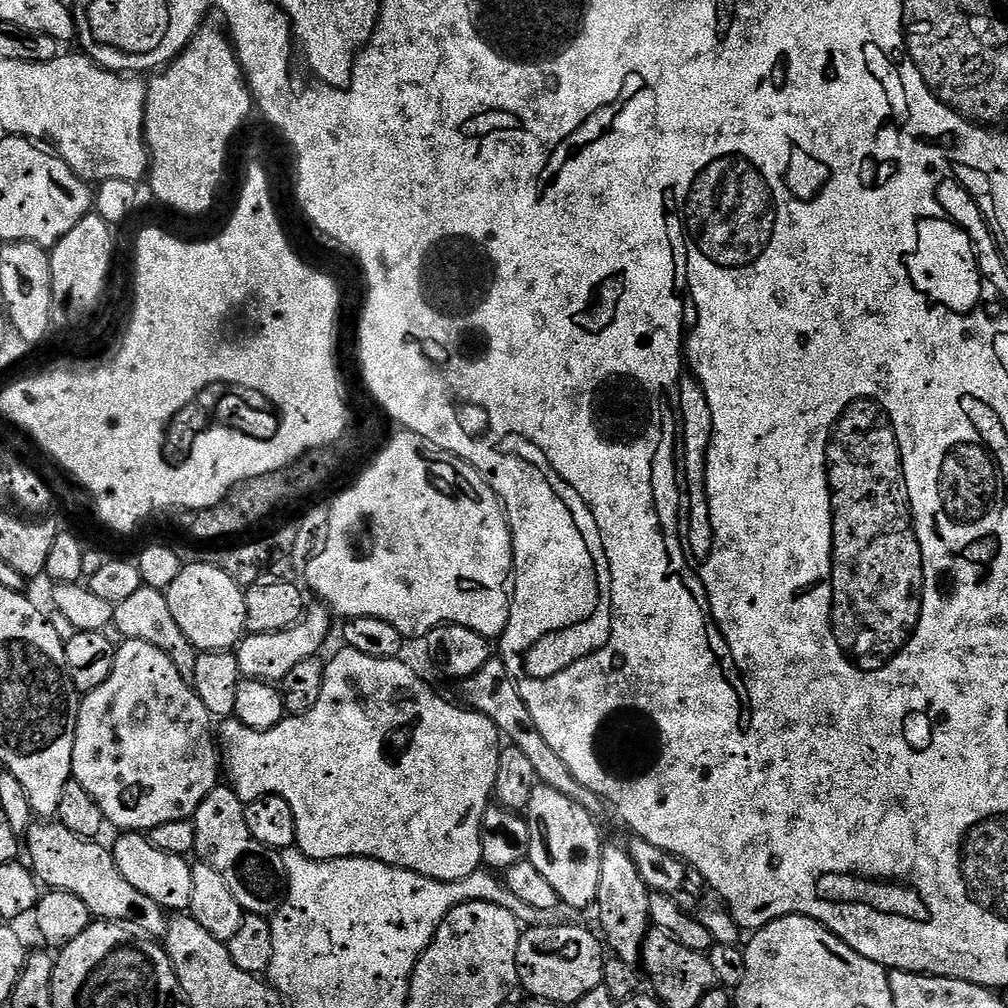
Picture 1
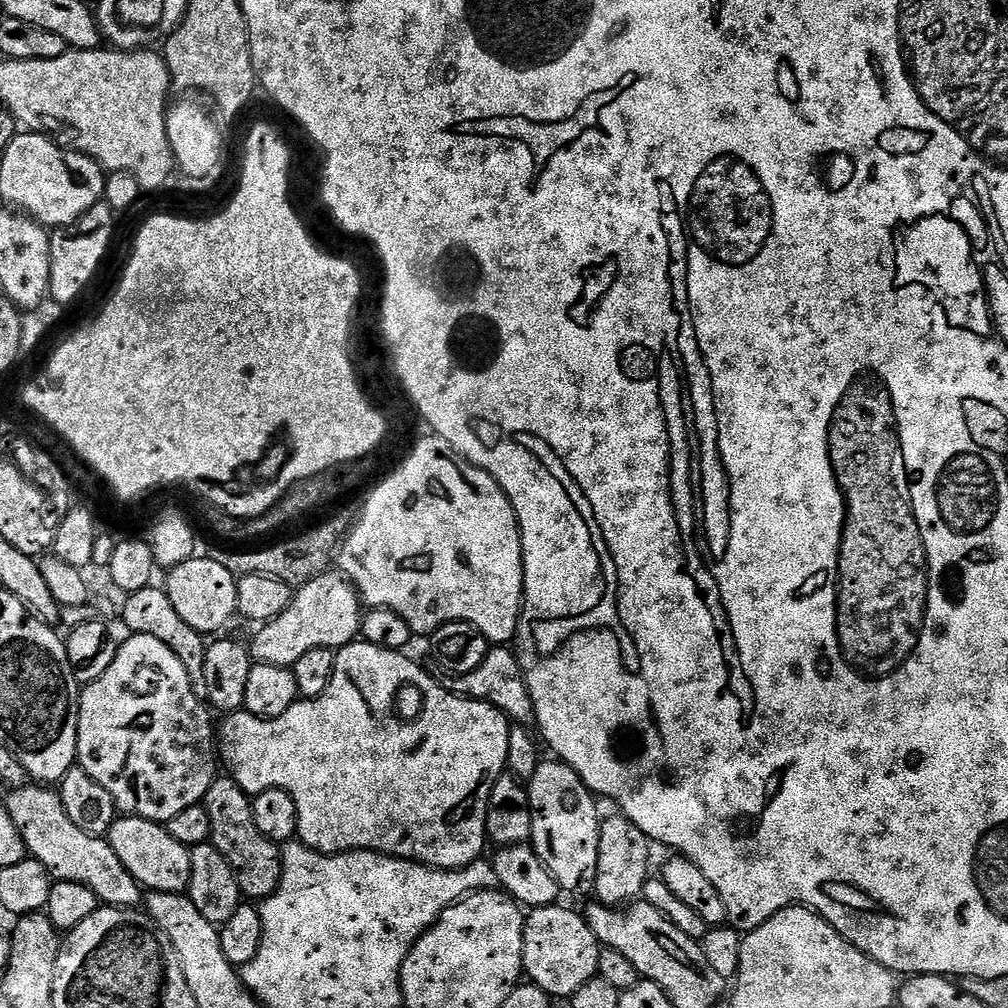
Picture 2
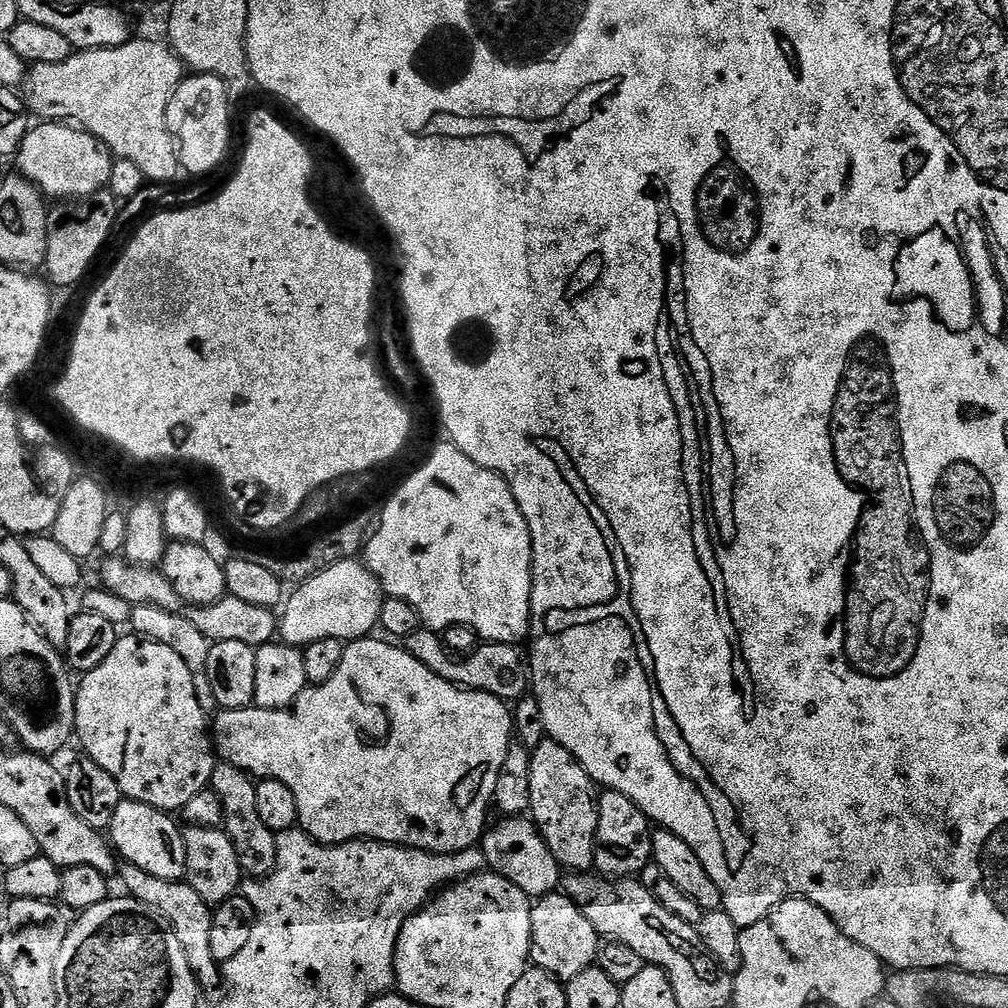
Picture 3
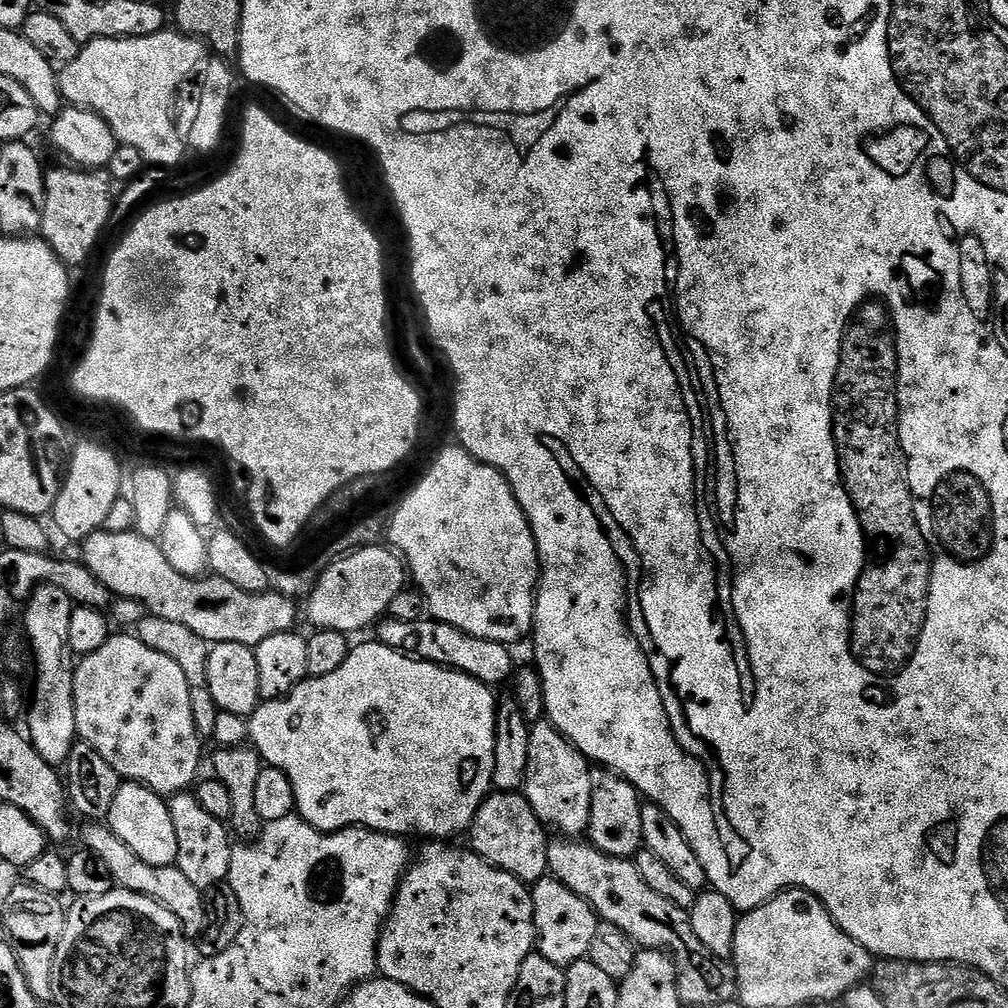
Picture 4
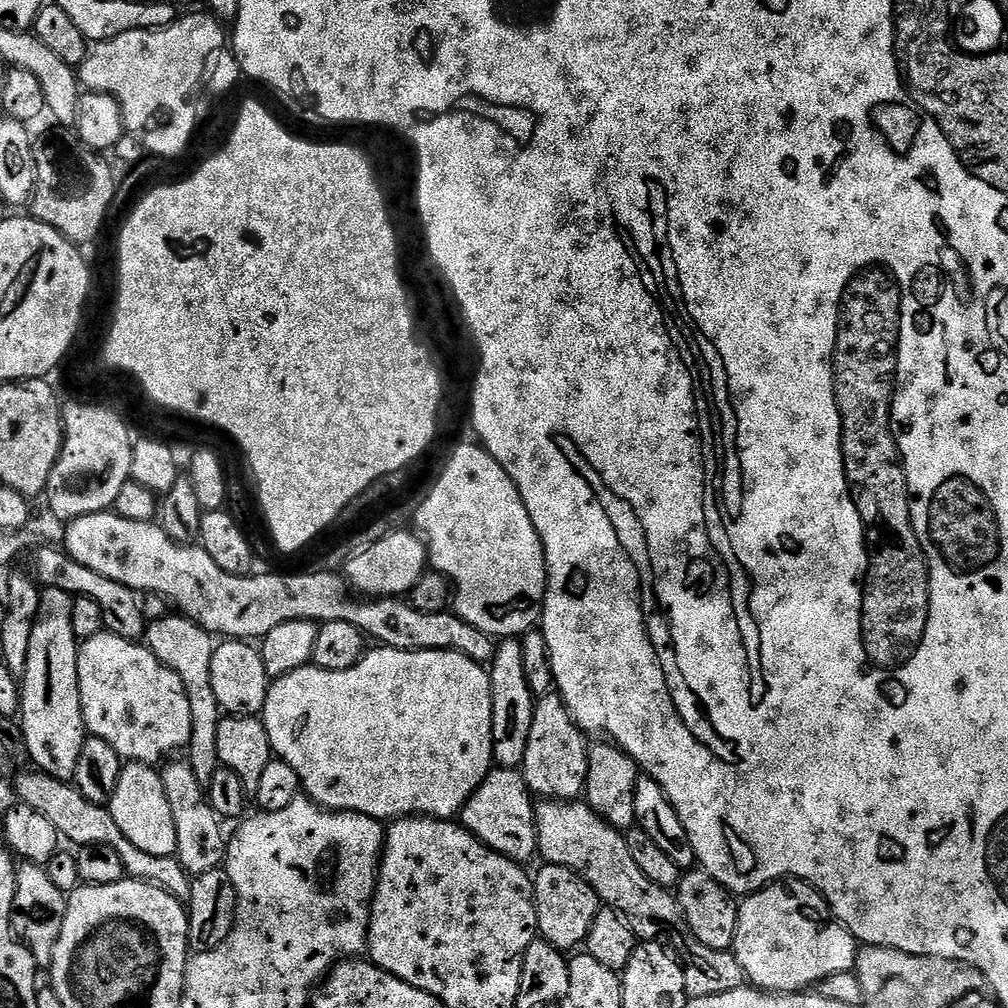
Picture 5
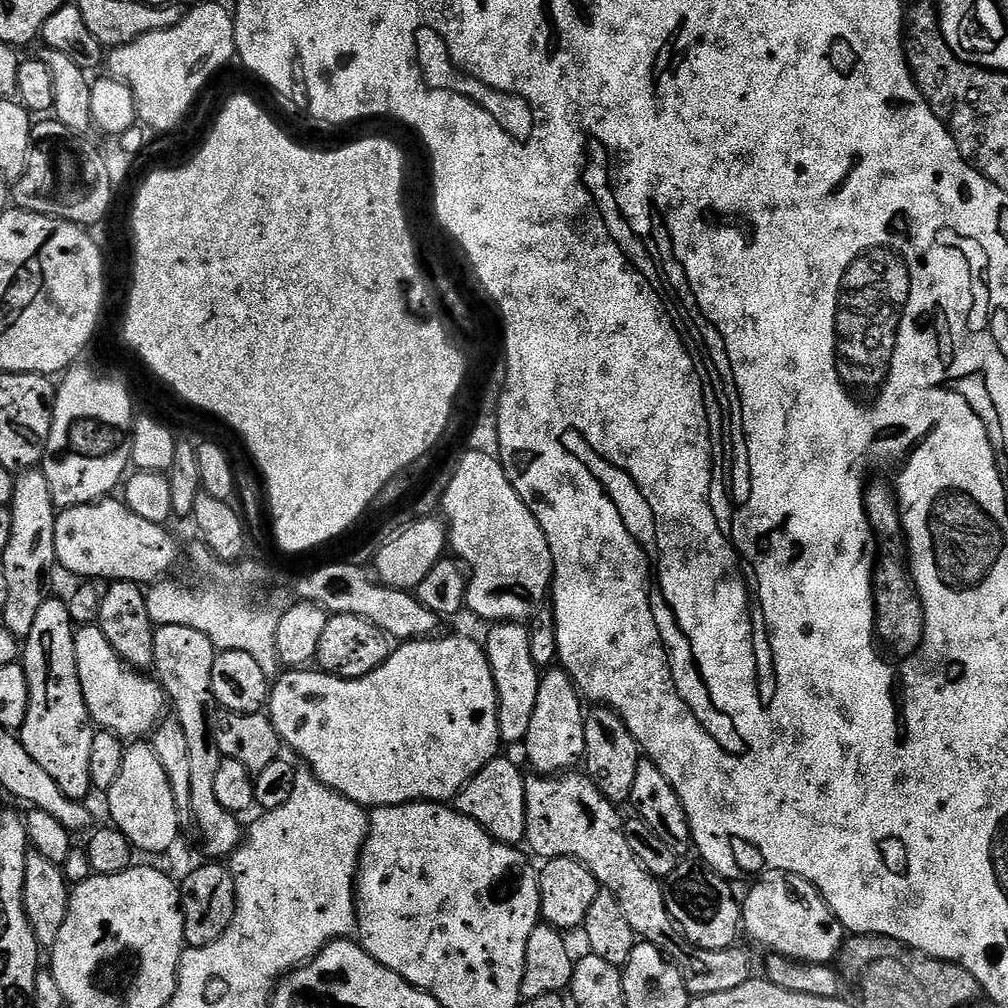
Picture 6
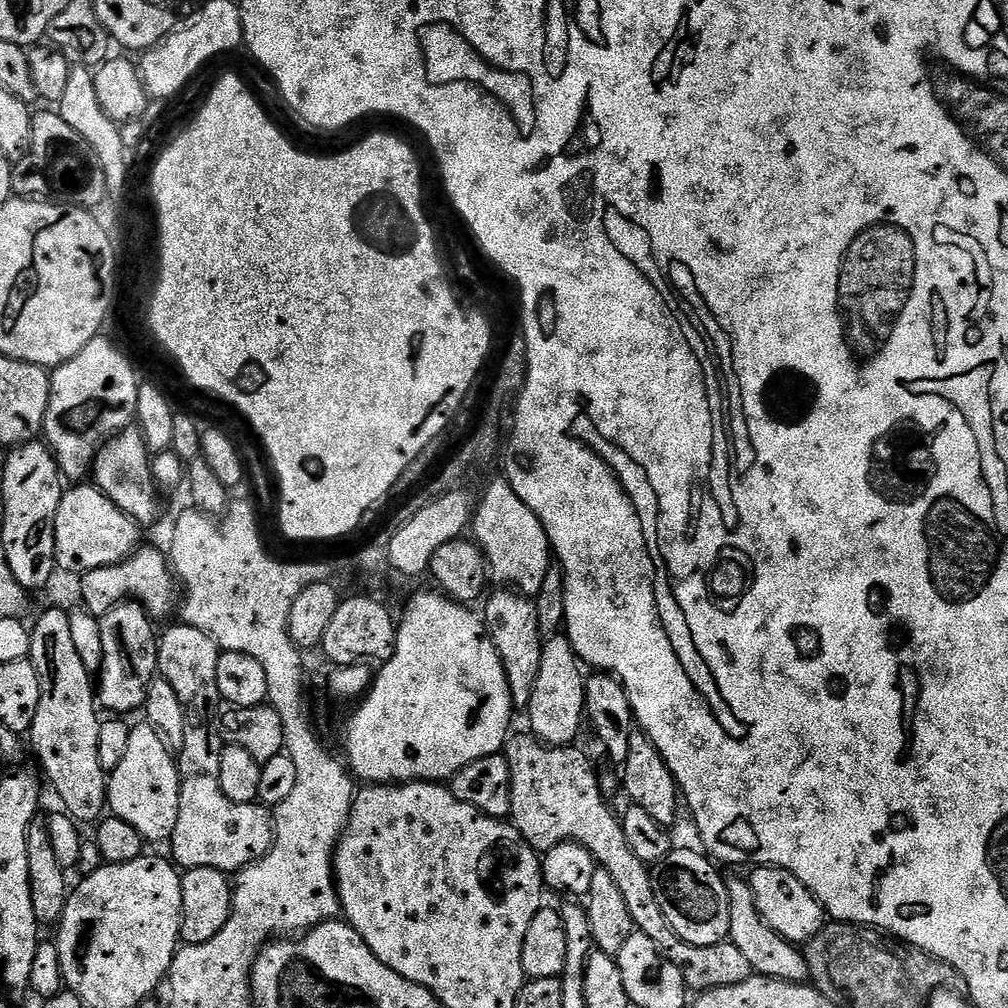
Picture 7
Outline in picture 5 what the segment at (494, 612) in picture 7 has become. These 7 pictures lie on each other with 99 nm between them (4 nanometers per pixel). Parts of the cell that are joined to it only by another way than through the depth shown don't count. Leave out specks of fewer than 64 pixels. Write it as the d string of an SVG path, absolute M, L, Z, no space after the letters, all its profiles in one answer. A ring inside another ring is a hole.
M508 638L497 643L496 657L488 668L490 690L492 691L492 758L501 768L519 769L526 758L526 746L530 746L530 725L534 722L536 700L530 686L526 683L526 669L522 662L520 640Z

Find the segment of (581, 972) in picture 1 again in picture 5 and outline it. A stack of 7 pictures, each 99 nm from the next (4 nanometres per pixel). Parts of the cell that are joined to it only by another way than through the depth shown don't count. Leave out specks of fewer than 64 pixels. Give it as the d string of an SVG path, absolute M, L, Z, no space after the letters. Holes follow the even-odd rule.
M544 864L540 873L535 873L532 894L536 897L536 927L547 944L561 950L576 948L587 941L590 926L599 914L602 901L592 886L574 870L557 864Z

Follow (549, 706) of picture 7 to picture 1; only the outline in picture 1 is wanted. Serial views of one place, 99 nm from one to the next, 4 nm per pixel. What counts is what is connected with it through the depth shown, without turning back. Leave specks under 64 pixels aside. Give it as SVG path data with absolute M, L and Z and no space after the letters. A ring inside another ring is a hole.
M537 783L526 809L526 819L530 830L527 859L542 873L542 878L554 886L561 905L591 909L596 903L598 882L602 879L602 839L596 825L597 817L566 794L550 785Z

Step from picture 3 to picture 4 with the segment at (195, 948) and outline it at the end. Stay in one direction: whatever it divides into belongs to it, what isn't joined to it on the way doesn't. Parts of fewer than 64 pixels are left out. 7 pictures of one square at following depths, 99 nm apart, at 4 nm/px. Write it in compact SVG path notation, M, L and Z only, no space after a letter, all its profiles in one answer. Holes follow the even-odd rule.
M88 822L83 826L85 827L83 847L98 858L102 858L117 888L125 888L134 894L154 898L162 906L166 906L166 910L170 910L170 914L174 914L178 922L182 922L185 936L189 938L203 936L204 928L208 925L205 893L200 892L198 886L193 886L180 868L175 864L150 866L150 862L142 862L142 858L138 858L138 854L134 854L134 850L130 850L130 846L126 846L126 842L122 842L122 838L118 838L118 834L114 834L114 830L108 827L107 823Z

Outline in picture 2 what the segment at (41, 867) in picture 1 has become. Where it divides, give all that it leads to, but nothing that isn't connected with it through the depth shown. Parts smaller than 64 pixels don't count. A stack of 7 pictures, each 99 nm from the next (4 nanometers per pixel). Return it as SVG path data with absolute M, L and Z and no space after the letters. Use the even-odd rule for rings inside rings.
M29 782L13 787L9 792L12 793L6 797L6 803L10 818L14 818L14 826L18 826L26 842L29 857L42 862L53 881L78 882L94 890L97 901L104 906L136 908L141 903L140 885L126 870L126 866L122 866L107 839L86 834L86 830L78 830L70 814L66 814L66 806L62 806L62 798L55 787Z

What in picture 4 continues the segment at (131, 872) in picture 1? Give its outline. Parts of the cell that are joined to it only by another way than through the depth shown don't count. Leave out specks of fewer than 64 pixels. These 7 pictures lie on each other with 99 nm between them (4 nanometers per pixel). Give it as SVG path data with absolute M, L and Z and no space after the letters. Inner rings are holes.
M121 783L118 794L114 794L114 803L106 821L108 827L150 866L170 866L178 858L178 838L174 834L174 822L170 818L168 800L160 793L150 790L144 784Z

